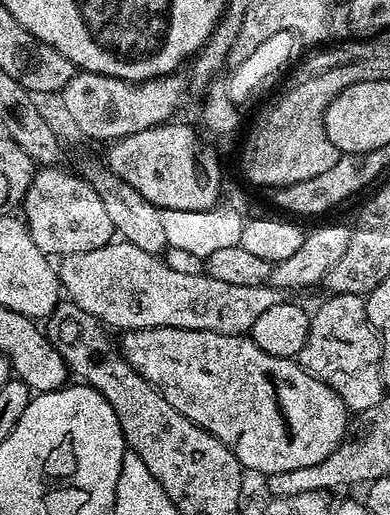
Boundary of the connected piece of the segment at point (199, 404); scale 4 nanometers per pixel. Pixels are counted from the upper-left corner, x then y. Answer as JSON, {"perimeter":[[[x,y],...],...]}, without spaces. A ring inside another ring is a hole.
{"perimeter":[[[137,328],[124,331],[122,336],[121,355],[123,359],[128,360],[154,388],[158,388],[159,393],[178,412],[185,414],[185,418],[189,418],[194,424],[201,426],[206,432],[217,437],[237,457],[239,463],[243,465],[248,473],[263,472],[262,474],[270,474],[284,472],[285,470],[301,470],[301,466],[315,466],[321,463],[348,435],[349,419],[347,420],[347,416],[349,417],[349,410],[343,405],[338,394],[332,388],[310,376],[294,359],[265,354],[265,350],[258,348],[246,335],[222,336],[219,332],[181,330],[180,328]]]}

